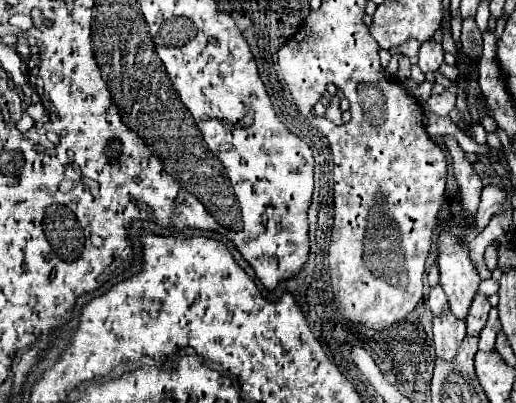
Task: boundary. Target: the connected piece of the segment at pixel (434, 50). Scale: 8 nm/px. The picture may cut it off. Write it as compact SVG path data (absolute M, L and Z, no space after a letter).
M423 43L419 49L419 67L423 73L437 71L443 63L443 49L441 43Z

